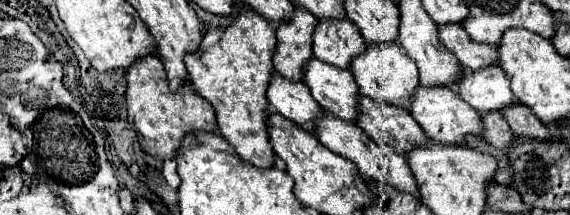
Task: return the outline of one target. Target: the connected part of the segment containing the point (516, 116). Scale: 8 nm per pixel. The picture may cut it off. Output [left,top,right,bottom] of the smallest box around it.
[500,103,550,139]

